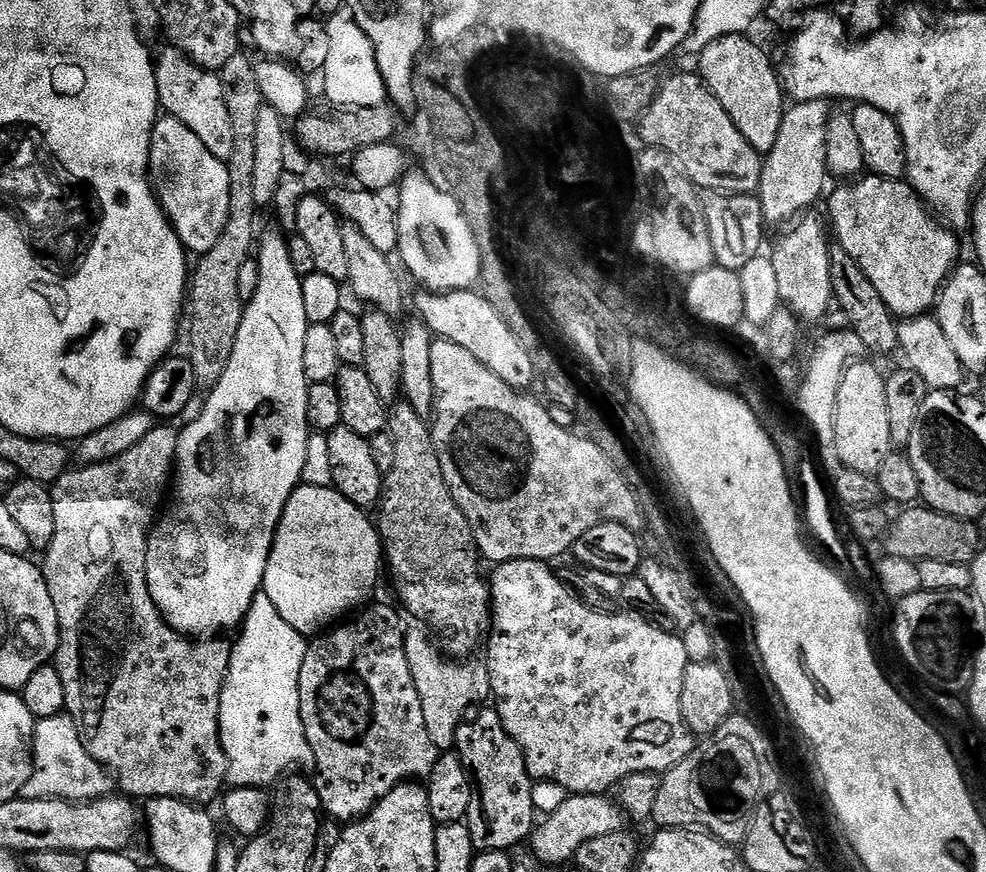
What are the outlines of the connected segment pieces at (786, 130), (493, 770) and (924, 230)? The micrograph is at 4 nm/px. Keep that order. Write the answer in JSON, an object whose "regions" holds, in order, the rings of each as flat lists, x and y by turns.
{"regions":[[[802,100,793,103,785,111,782,130,778,130,778,142,774,142,774,150,766,153,762,170,758,195,765,225,787,225,807,213,811,209,808,207,820,195,825,195,824,183,830,180,826,162,826,134,830,115,828,108,830,104,827,100]],[[480,706,464,717,456,731,454,752,472,777,472,797,466,823,477,852,508,852,523,840,525,843,538,823,532,793,534,781,526,770,524,751,510,734,506,734,495,707]],[[864,174,851,182,841,184,844,184,841,188,833,190,832,197,831,192,827,197,828,216,832,219,830,232,835,243,842,250,846,250,846,254,850,254,850,258,854,258,858,266,862,266,862,274,870,278,874,290,878,290,882,302,886,302,893,316,915,318,931,313,940,298,940,291,944,289,944,283,956,271,962,260,960,244,956,241,957,233,951,227,943,228,931,216,933,213,926,207,916,189,904,180]]]}

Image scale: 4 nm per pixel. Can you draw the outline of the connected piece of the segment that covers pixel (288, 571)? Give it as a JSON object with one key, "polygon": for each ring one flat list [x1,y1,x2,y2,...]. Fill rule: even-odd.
{"polygon":[[308,484,297,487,284,507,280,524,276,527,272,553,266,562,262,590,270,602,274,602,274,610,282,614,282,619,305,638,323,633,329,627,328,620,335,616,351,608,359,609,365,603,363,600,375,590,380,572,382,576,382,545,377,525,373,521,371,524,368,516,365,509,354,506,354,502,350,502,335,488,319,488]]}

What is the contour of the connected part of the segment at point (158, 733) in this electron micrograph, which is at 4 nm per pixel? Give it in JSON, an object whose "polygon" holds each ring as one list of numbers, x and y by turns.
{"polygon":[[172,426,152,428,150,434,146,434,146,438,138,442,138,446,126,450,126,454,118,454,118,458,110,458,110,462,73,467,63,472,56,483,51,485,50,491,54,502,54,538,43,553,42,571,46,586,50,590,50,598,54,598,54,610,58,610,60,645,56,647,54,665,65,686,67,715,71,716,82,738,82,746,86,746,86,754,90,754,90,758,94,758,102,767,108,769,115,787,129,798,139,798,144,802,158,798,174,798,189,801,197,806,208,806,216,795,216,799,221,795,228,779,228,759,220,741,220,699,230,670,232,644,224,641,227,640,224,638,192,639,183,636,164,621,158,606,154,606,154,598,150,598,146,582,148,534,152,531,152,525,156,523,158,513,161,511,160,499,163,498,167,488,169,491,180,441,180,432,168,427]]}

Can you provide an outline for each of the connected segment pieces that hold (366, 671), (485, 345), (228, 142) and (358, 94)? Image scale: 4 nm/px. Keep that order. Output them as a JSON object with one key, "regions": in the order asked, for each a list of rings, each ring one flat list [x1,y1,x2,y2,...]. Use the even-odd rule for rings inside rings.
{"regions":[[[388,604,367,608,359,613,361,616,357,620,317,635,308,645,306,658,302,658,300,675,300,713,314,754,316,793,323,815,343,822,365,816,378,800,399,784,423,781,442,754,441,749,430,742,430,734,426,734,418,686,414,686,410,662,406,662,406,628,400,625,401,613,396,613]],[[420,290,416,296,416,308,420,311,417,312,419,319,423,320,433,337,454,342,458,346,462,346,462,350,470,350,470,354,474,354,474,358,478,358,478,362,482,362,482,366,486,366,486,370,498,374,498,378,502,378,502,382,506,382,512,388,521,390,530,388,534,373,525,347,514,338,513,331,502,322,497,311,479,291,432,292]],[[173,46,165,49,165,52,161,56,157,55,154,60,160,108,167,115,182,122,182,126,190,126,190,130,198,134,202,146,206,146,206,150,210,150,214,158,228,161,230,153,234,151,234,130,230,126,230,110,226,110,224,87,219,75,193,64]],[[345,6,329,15,326,20,330,34,330,50,322,73,327,103,332,106,378,106,388,100,388,88,378,70,376,51,366,38,362,26,354,18,352,9]]]}

